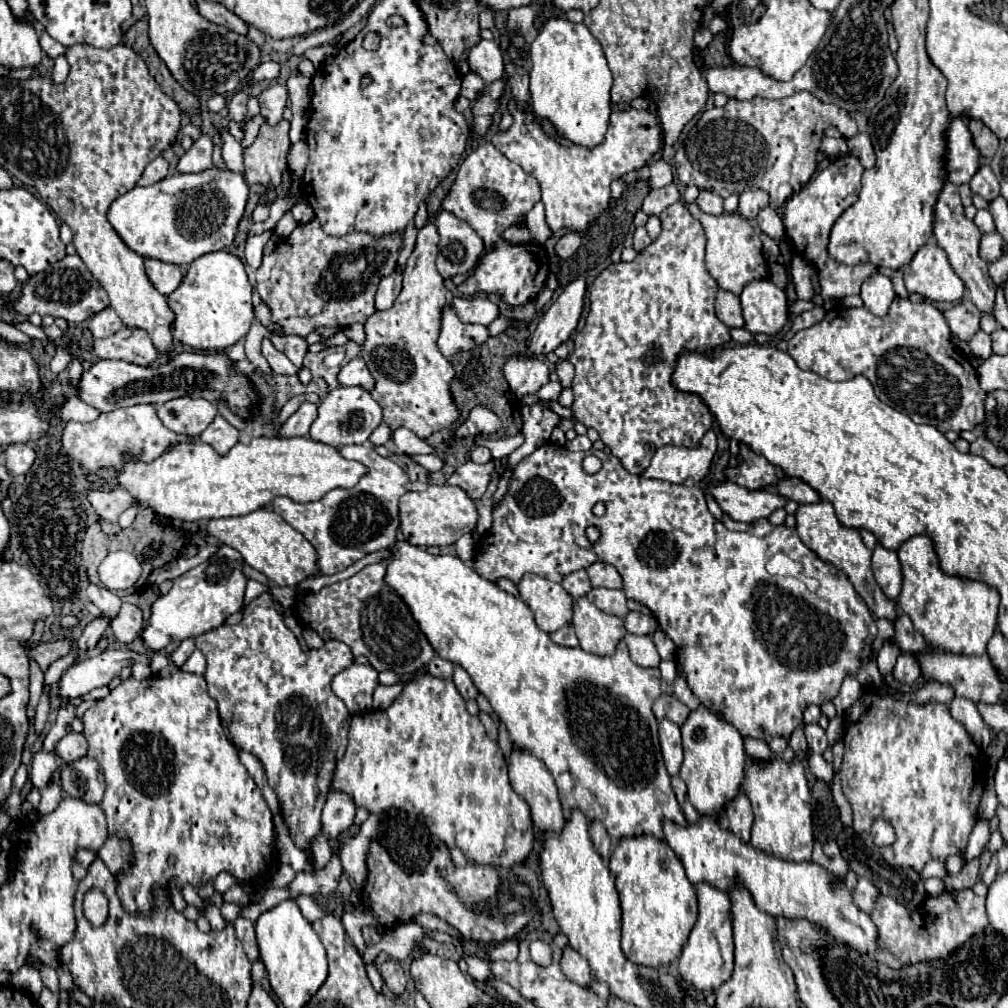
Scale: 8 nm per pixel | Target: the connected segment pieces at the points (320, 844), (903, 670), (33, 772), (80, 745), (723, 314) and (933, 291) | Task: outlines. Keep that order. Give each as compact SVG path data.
M321 834L321 836L318 836L313 841L311 850L316 862L315 868L318 870L323 869L332 856L330 842L328 842L328 839Z
M901 654L897 658L897 664L893 668L893 678L897 682L903 682L903 684L915 684L915 680L919 678L921 670L919 670L919 664L917 660L911 656L911 654Z
M37 752L33 756L33 762L31 762L31 770L29 770L29 780L33 782L35 788L43 788L47 786L51 774L55 772L57 764L55 764L55 754L53 752Z
M71 730L71 732L67 732L67 736L63 736L63 738L57 742L55 752L57 752L67 764L71 764L71 762L75 762L75 760L79 760L79 758L83 758L83 756L87 754L87 740L85 740L83 734Z
M719 290L717 292L717 300L715 300L715 312L717 318L727 324L729 328L743 328L745 320L741 314L741 302L735 294L727 292L727 290Z
M925 244L903 268L905 288L931 302L955 302L965 294L963 280L951 268L943 248Z

